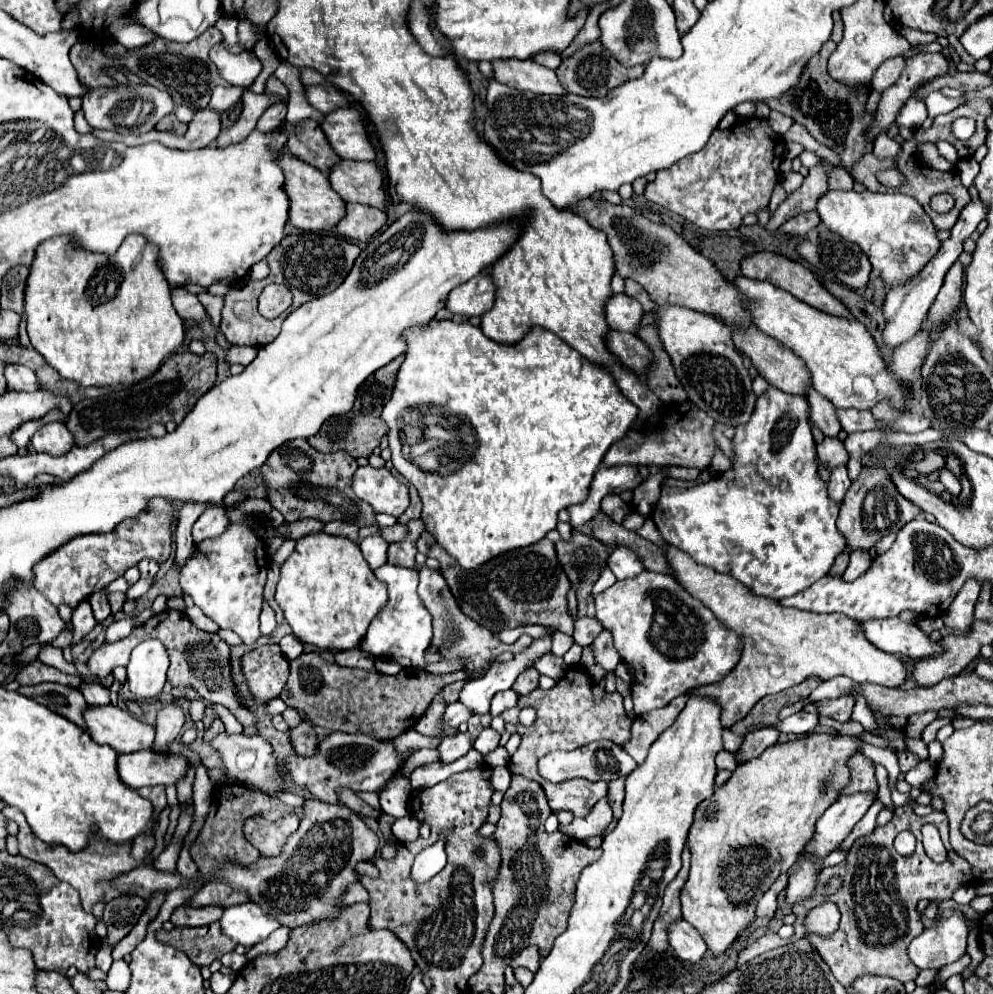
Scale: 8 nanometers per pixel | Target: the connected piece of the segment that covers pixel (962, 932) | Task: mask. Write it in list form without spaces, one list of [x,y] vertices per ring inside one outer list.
[[[961,914],[949,918],[937,918],[937,924],[925,928],[909,944],[909,958],[915,966],[943,968],[967,952],[969,924]]]

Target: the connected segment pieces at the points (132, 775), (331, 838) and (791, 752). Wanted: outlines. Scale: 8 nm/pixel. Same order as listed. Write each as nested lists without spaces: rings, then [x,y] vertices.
[[[139,750],[119,754],[117,772],[125,786],[137,790],[143,786],[175,784],[185,776],[189,762],[181,754],[157,754],[153,750]]]
[[[307,800],[303,810],[305,816],[301,818],[299,830],[289,836],[285,850],[277,858],[261,856],[253,866],[227,862],[217,876],[217,880],[233,888],[247,890],[255,904],[281,918],[281,924],[289,928],[335,916],[341,910],[339,898],[349,884],[359,880],[355,864],[359,860],[371,860],[379,848],[375,832],[367,830],[365,822],[347,806]]]
[[[809,734],[787,744],[769,746],[757,758],[737,766],[731,778],[723,786],[715,786],[713,796],[697,806],[695,822],[687,838],[691,870],[685,886],[681,888],[681,908],[683,918],[701,934],[709,952],[717,956],[741,936],[755,916],[755,906],[761,894],[781,872],[787,872],[795,864],[801,848],[805,848],[805,842],[813,836],[817,818],[831,806],[833,800],[839,798],[841,788],[849,782],[847,760],[859,750],[859,742],[859,738],[843,734]]]

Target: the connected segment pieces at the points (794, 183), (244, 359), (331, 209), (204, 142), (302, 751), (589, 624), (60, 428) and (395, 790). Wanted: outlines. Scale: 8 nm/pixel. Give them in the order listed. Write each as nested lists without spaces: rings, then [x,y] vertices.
[[[785,174],[783,180],[781,180],[781,184],[787,190],[787,194],[791,194],[793,190],[797,190],[801,186],[801,182],[803,182],[803,176],[801,174]]]
[[[233,346],[227,350],[227,360],[229,364],[251,364],[257,356],[257,348],[247,348],[247,346]]]
[[[283,154],[279,158],[283,170],[285,170],[285,190],[289,192],[291,202],[291,214],[289,222],[305,232],[321,232],[321,230],[333,230],[341,218],[345,216],[345,200],[331,188],[329,178],[319,172],[317,168],[299,162],[293,154]]]
[[[207,108],[195,112],[193,122],[189,124],[183,136],[175,136],[171,132],[159,132],[159,130],[151,130],[147,134],[127,134],[127,136],[119,132],[109,132],[109,130],[93,130],[97,138],[107,142],[123,142],[127,146],[137,146],[145,142],[161,142],[163,146],[177,148],[177,150],[195,150],[195,148],[209,146],[215,142],[219,132],[221,132],[219,112],[207,110]]]
[[[303,720],[301,726],[297,726],[297,730],[289,730],[291,734],[291,742],[293,742],[293,748],[299,756],[313,756],[317,752],[317,746],[319,746],[319,740],[317,740],[317,732],[313,728],[311,722]]]
[[[577,618],[575,630],[573,630],[573,640],[581,648],[585,648],[593,642],[593,638],[597,638],[599,632],[601,632],[601,624],[597,624],[595,618]]]
[[[53,422],[41,426],[33,438],[31,444],[35,452],[47,452],[47,454],[65,454],[73,446],[73,436],[69,434],[67,426],[63,422]]]
[[[399,776],[393,780],[385,792],[381,792],[381,810],[389,816],[403,818],[409,814],[409,780]]]

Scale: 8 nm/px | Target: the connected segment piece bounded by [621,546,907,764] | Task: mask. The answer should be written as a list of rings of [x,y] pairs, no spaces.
[[[665,546],[665,554],[669,564],[675,570],[675,580],[691,592],[697,600],[711,608],[711,612],[731,630],[735,630],[743,640],[743,654],[737,668],[721,682],[689,690],[687,694],[675,698],[665,708],[651,710],[649,714],[641,714],[633,720],[631,738],[621,744],[621,748],[637,762],[645,762],[645,754],[649,746],[657,740],[657,736],[673,726],[679,712],[685,708],[689,696],[707,696],[713,698],[721,706],[721,724],[723,728],[731,728],[735,722],[747,716],[747,712],[769,694],[777,694],[791,686],[801,684],[803,680],[817,676],[821,680],[829,680],[835,676],[847,676],[853,682],[875,682],[887,688],[903,686],[907,680],[907,668],[899,656],[887,654],[873,646],[865,634],[861,624],[853,622],[845,614],[813,614],[799,608],[785,608],[777,600],[751,594],[751,590],[737,582],[729,574],[719,574],[713,568],[705,568],[697,564],[689,554]]]

